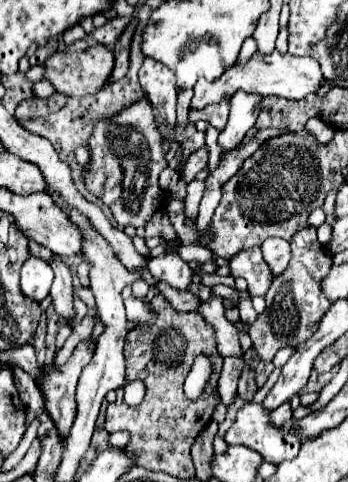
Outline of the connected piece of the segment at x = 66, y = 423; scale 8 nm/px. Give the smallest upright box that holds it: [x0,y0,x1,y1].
[42,337,96,437]

